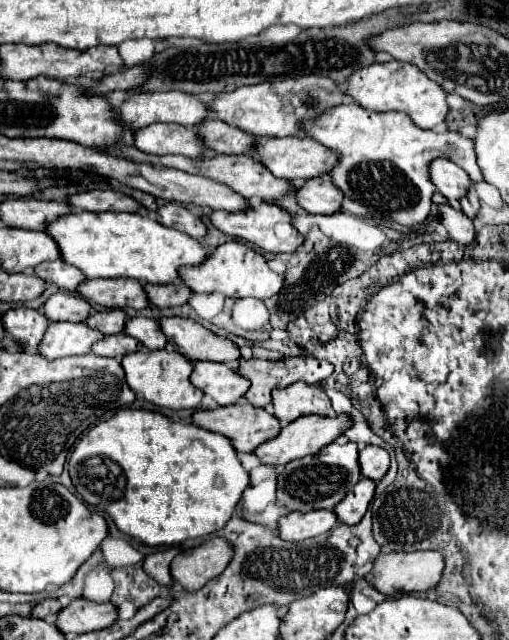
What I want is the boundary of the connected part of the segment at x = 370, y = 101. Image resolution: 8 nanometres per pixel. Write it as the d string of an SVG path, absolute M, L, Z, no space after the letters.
M404 61L372 63L360 71L354 71L348 77L348 87L344 93L370 111L402 111L420 129L432 129L434 125L444 123L448 113L444 89L428 79L428 75L424 75L424 71L416 65L408 65Z

